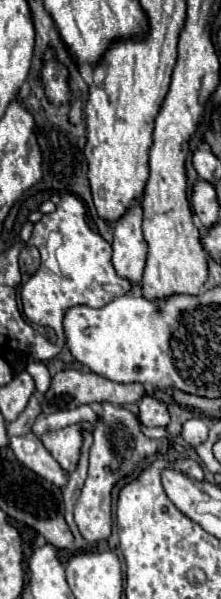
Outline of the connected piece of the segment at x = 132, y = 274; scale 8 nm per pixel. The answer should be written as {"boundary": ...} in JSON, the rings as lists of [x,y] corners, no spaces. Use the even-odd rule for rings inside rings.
{"boundary":[[[133,205],[125,211],[125,215],[115,223],[113,237],[113,265],[121,277],[127,277],[133,285],[139,285],[145,267],[147,245],[141,231],[143,209],[141,205]]]}

